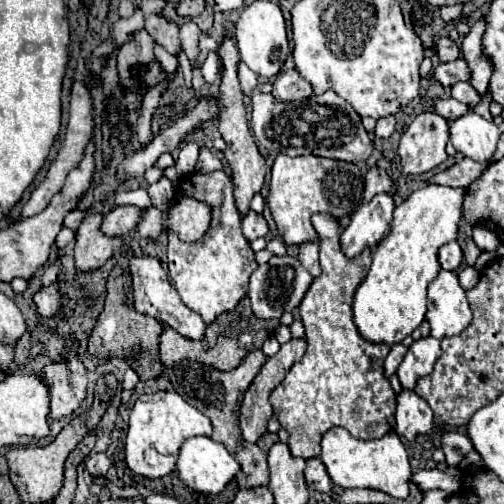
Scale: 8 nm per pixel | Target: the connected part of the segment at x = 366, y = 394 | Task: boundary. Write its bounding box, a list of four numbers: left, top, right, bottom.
[270,214,394,460]

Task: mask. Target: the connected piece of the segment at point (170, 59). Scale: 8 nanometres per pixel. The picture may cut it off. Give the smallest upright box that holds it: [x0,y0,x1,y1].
[154,44,178,76]

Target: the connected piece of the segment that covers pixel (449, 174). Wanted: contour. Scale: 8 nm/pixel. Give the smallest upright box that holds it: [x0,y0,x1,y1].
[426,158,488,186]

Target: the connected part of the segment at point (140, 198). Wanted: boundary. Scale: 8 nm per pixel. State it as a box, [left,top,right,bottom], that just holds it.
[113,188,152,209]

